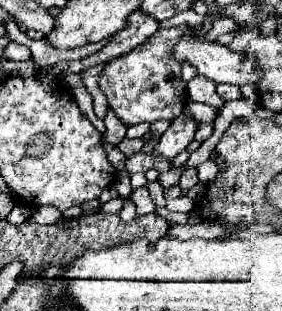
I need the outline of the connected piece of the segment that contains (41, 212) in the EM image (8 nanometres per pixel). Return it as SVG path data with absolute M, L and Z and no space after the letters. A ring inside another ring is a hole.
M37 206L31 214L33 220L37 220L39 224L53 224L53 222L59 222L61 220L61 212L53 206Z

